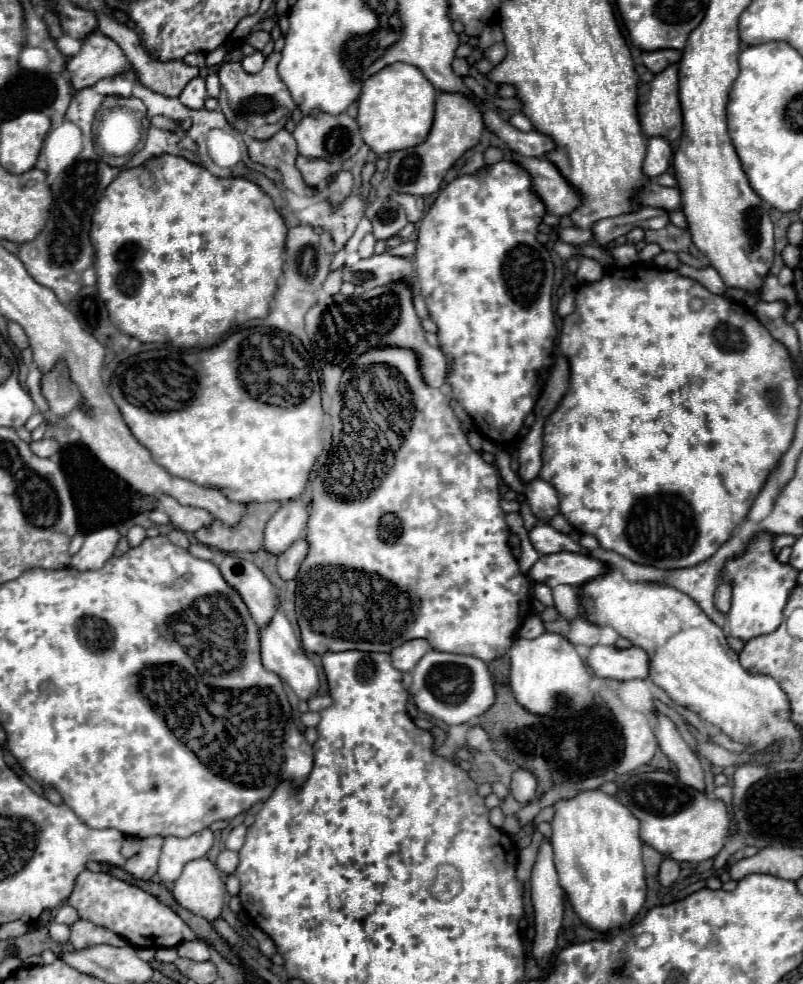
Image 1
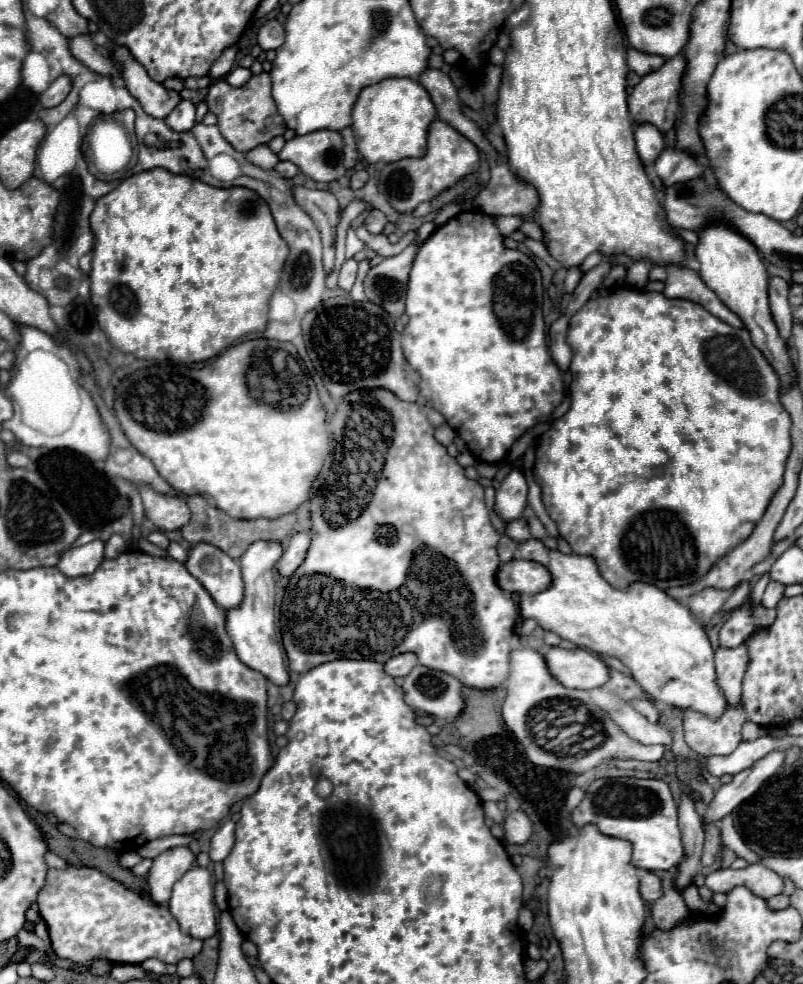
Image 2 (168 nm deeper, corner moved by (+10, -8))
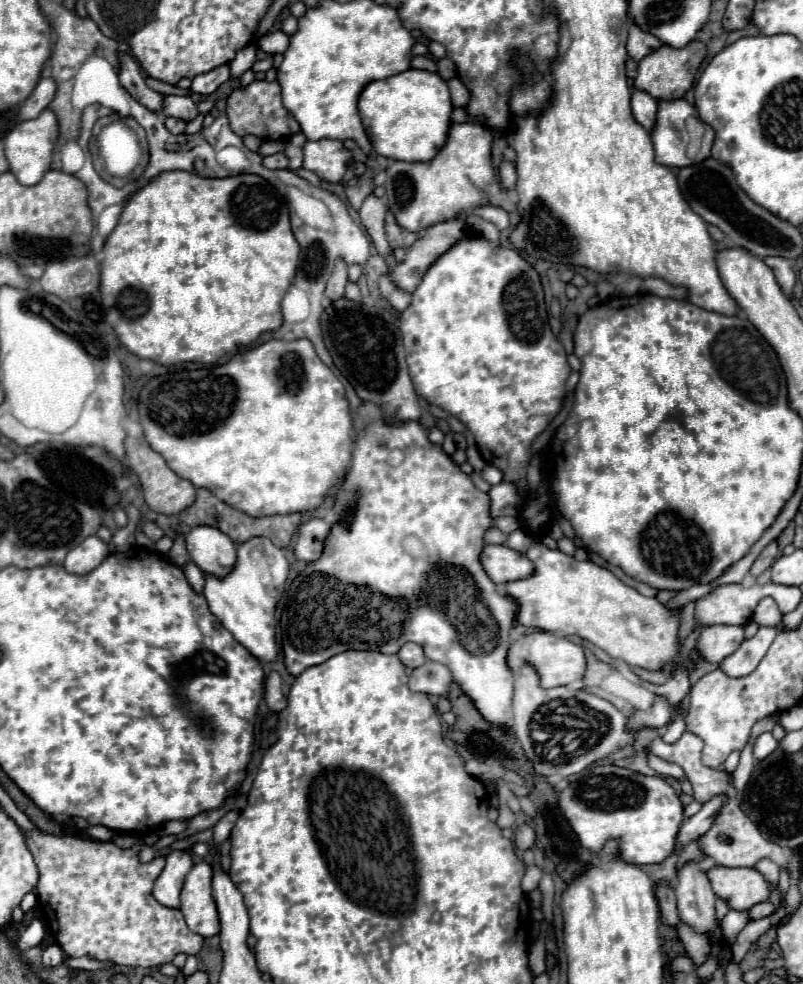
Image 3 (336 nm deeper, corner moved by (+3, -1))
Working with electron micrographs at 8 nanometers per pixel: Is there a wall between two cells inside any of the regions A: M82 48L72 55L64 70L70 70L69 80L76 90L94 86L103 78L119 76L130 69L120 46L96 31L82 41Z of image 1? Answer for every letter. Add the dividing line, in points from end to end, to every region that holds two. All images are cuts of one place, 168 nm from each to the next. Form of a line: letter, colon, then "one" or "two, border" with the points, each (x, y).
A: one

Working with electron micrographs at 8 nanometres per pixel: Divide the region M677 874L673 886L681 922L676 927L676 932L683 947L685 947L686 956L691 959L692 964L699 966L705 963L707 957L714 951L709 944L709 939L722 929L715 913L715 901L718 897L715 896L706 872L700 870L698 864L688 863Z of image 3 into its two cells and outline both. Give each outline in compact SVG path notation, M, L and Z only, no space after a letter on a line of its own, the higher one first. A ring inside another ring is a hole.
M688 863L677 874L673 886L681 922L703 936L713 937L722 929L722 925L715 913L718 897L706 872L700 870L698 864Z
M682 922L676 927L676 930L679 940L685 947L686 956L691 959L692 964L699 966L705 963L707 957L714 951L709 944L710 938L695 932L689 925Z

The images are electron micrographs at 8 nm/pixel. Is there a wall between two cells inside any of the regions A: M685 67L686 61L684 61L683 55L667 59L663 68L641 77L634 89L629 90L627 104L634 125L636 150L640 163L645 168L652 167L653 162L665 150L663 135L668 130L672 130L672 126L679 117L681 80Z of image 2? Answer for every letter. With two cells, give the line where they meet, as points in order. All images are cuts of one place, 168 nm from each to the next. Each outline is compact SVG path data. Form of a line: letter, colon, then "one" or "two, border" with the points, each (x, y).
A: two, border (634, 126), (638, 123), (651, 123), (663, 134)

